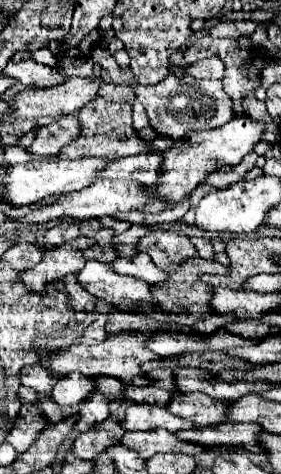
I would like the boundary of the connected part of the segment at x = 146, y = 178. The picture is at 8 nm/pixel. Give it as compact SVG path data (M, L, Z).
M139 153L133 157L121 157L111 161L99 177L107 179L135 179L145 185L157 185L157 173L161 173L163 153Z

